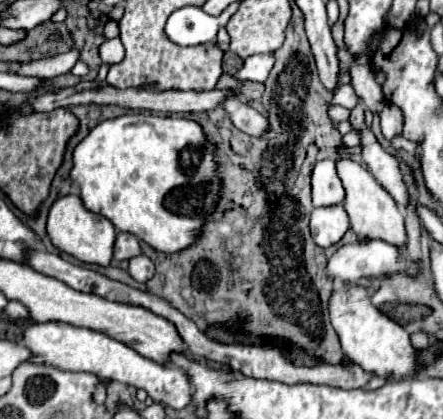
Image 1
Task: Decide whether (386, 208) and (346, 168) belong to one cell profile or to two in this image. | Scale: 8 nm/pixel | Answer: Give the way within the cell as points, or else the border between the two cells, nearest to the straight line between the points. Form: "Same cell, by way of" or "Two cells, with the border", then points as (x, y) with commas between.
Same cell, by way of (387, 205)

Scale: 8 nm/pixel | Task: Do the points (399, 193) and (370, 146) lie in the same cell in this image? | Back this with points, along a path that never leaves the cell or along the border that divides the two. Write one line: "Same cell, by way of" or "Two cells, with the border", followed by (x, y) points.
Same cell, by way of (389, 168)

